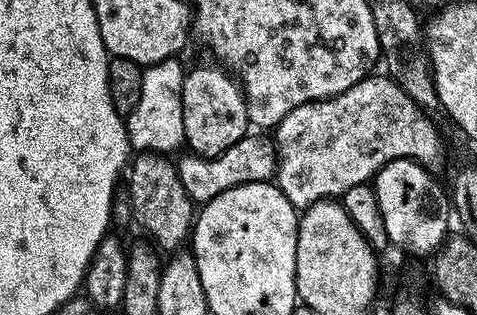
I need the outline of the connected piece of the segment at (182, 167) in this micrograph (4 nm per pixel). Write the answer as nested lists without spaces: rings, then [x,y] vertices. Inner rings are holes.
[[[249,133],[239,139],[226,153],[206,159],[195,153],[184,153],[176,163],[176,172],[186,189],[188,198],[193,204],[203,205],[210,202],[218,193],[226,193],[226,189],[234,189],[247,183],[267,183],[276,173],[276,149],[271,142],[255,139],[255,134]]]

